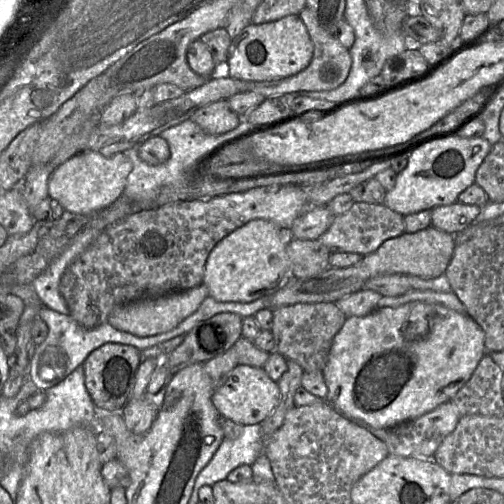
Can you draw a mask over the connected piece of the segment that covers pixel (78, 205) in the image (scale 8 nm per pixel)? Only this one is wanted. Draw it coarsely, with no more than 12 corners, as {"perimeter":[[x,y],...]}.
{"perimeter":[[84,151],[54,170],[49,196],[92,217],[120,199],[132,162]]}

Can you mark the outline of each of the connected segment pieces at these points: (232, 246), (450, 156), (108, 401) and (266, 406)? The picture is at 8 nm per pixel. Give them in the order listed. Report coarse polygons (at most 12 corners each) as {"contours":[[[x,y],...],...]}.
{"contours":[[[252,220],[216,244],[202,284],[249,303],[289,282],[288,232]],[[458,135],[408,155],[383,204],[406,216],[458,202],[492,144]],[[107,343],[83,367],[95,407],[121,412],[141,351]],[[238,365],[217,383],[222,419],[261,424],[280,390],[263,368]]]}

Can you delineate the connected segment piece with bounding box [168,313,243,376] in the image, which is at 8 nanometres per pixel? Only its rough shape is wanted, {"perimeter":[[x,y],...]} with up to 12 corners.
{"perimeter":[[243,318],[197,323],[168,357],[170,375],[223,355]]}

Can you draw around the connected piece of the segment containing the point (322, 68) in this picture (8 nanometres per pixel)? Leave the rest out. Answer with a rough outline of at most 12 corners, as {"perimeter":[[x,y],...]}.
{"perimeter":[[311,9],[298,16],[314,53],[303,71],[251,81],[249,91],[268,98],[332,90],[347,79],[349,50],[320,25]]}

